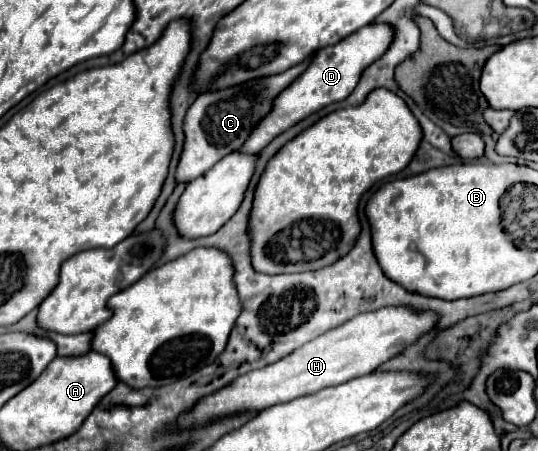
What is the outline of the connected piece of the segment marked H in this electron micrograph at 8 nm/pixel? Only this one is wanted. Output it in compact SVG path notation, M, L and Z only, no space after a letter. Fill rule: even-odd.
M383 307L379 311L357 315L355 319L327 331L319 339L299 347L287 359L281 359L259 371L251 371L235 379L235 383L215 391L215 395L203 397L189 415L181 417L183 427L201 425L217 415L239 411L263 411L271 405L293 401L307 393L315 393L323 387L345 383L353 377L373 373L379 365L399 355L405 347L413 345L419 337L429 333L439 321L433 311L407 311L407 307Z

